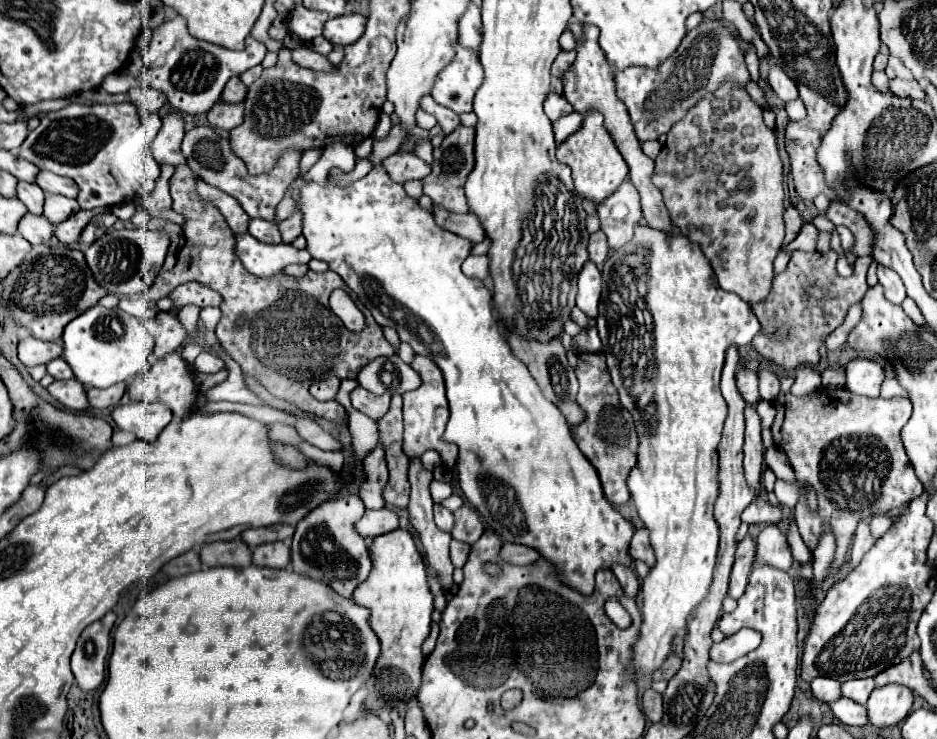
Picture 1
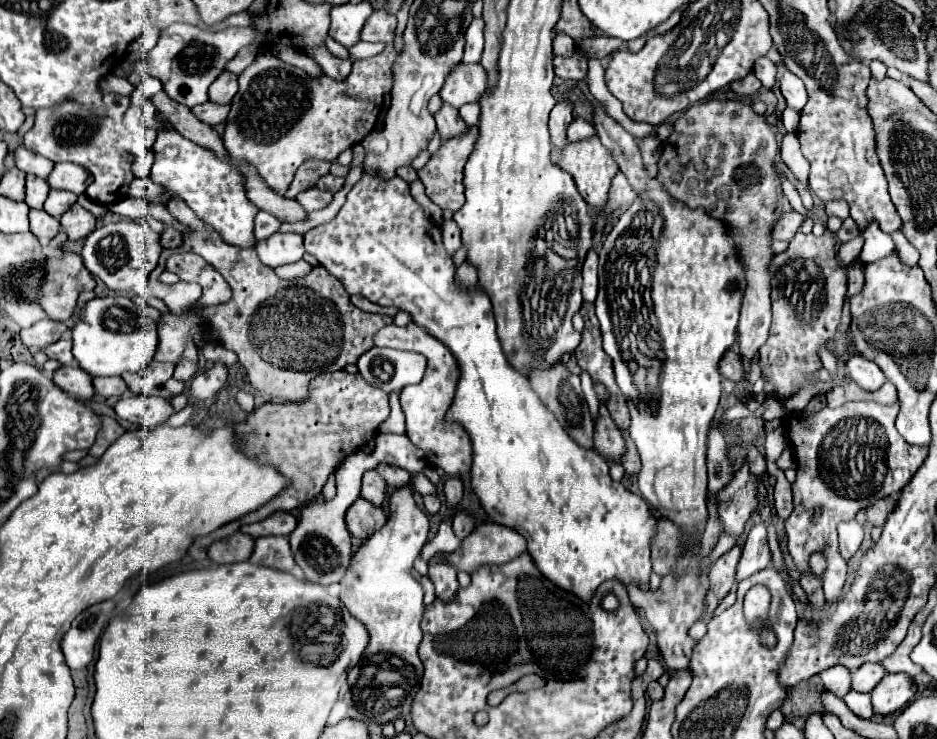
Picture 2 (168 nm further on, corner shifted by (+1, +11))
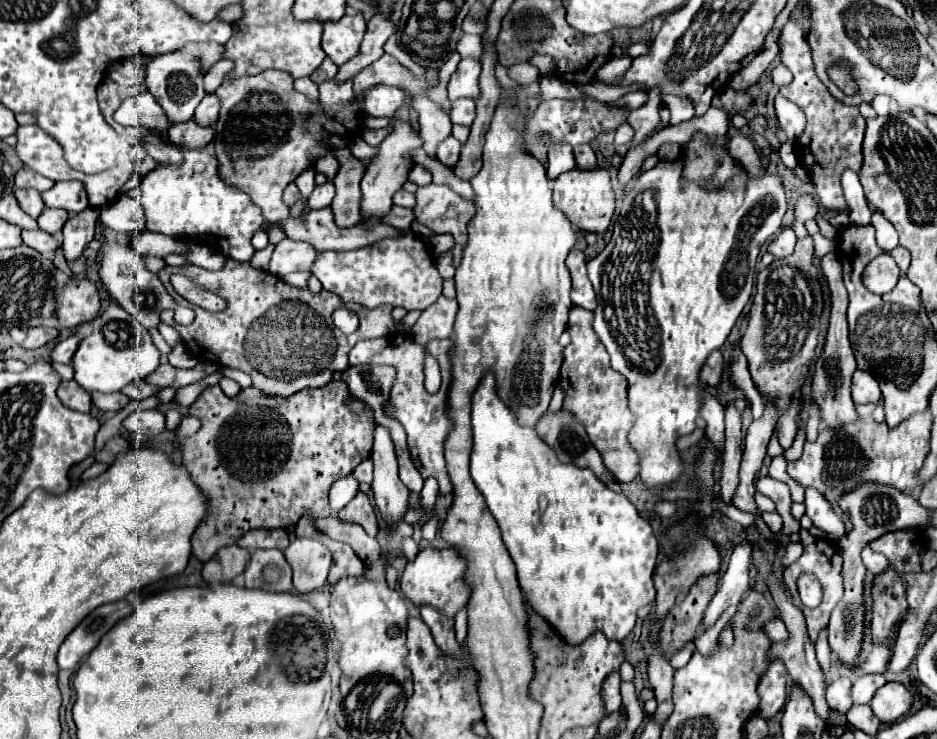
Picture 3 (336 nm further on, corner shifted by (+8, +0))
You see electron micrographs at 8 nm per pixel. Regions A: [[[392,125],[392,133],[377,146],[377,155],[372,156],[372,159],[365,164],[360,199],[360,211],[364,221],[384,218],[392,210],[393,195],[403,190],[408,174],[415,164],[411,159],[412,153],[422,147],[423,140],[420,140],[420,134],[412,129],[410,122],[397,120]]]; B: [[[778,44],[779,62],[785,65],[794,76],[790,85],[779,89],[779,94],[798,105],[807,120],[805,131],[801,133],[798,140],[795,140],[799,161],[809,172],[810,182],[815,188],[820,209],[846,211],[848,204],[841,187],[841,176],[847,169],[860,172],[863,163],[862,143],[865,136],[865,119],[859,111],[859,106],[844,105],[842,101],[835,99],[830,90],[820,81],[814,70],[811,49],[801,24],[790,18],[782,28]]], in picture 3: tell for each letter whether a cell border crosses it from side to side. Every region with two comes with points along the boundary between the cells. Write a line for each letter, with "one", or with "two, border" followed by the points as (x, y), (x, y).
A: one
B: one

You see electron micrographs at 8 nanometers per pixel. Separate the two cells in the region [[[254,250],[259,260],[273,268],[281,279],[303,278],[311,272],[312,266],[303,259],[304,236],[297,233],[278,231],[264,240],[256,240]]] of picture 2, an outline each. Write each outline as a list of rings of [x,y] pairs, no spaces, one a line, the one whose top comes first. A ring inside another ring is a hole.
[[[278,231],[264,240],[256,240],[254,250],[262,263],[273,269],[298,262],[306,254],[304,236],[293,232]]]
[[[305,259],[292,262],[274,269],[275,274],[281,279],[298,279],[307,276],[311,272],[312,266]]]

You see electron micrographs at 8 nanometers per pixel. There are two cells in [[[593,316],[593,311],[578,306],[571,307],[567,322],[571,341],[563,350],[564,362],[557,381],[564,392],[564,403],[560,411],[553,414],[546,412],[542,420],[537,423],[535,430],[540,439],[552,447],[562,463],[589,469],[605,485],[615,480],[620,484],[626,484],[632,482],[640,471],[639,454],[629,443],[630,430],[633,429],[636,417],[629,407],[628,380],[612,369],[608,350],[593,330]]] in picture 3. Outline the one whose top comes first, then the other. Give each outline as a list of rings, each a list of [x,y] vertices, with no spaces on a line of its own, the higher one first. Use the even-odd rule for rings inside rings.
[[[573,306],[569,311],[567,331],[571,341],[564,348],[564,362],[559,371],[558,385],[564,392],[563,411],[569,411],[583,425],[590,442],[602,457],[604,466],[618,483],[632,482],[640,471],[640,458],[629,443],[630,430],[636,417],[629,407],[628,380],[611,367],[608,350],[593,330],[594,312]]]
[[[569,411],[546,412],[535,430],[562,463],[589,469],[605,485],[615,481],[614,474],[604,466],[600,452],[590,442],[583,425],[578,424]]]

